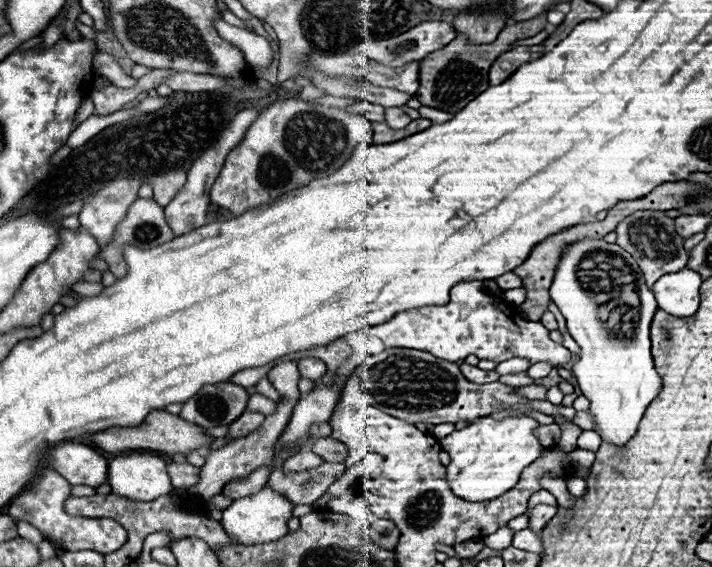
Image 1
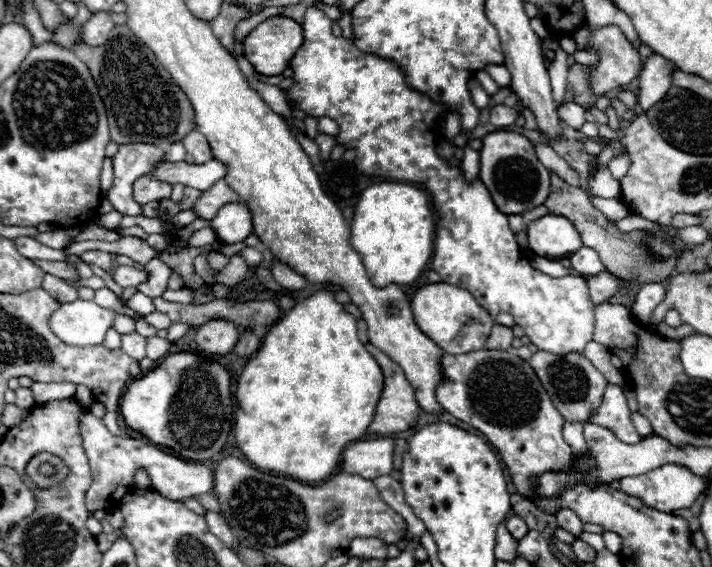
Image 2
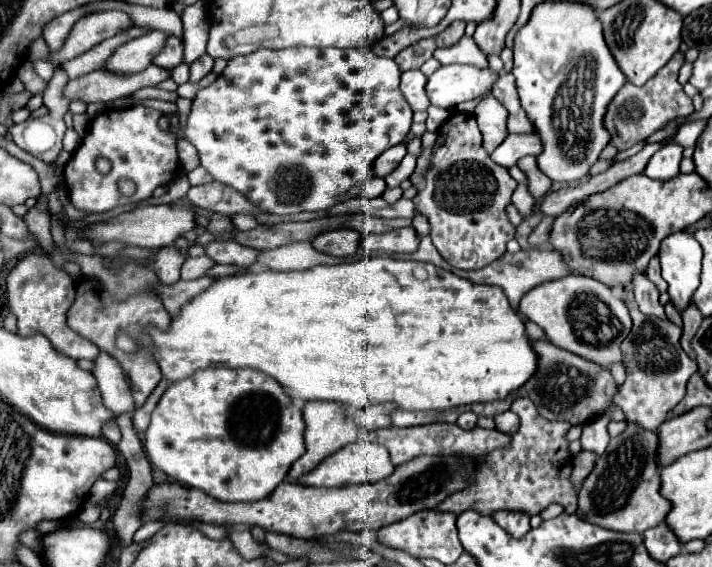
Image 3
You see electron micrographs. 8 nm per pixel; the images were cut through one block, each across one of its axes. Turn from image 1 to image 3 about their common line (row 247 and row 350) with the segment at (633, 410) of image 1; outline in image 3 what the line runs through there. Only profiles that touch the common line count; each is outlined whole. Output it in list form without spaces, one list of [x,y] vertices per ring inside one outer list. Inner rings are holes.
[[[568,274],[568,278],[560,278],[556,282],[544,282],[544,286],[534,286],[532,290],[528,290],[528,294],[522,296],[518,310],[528,320],[536,322],[546,332],[546,336],[548,336],[548,340],[552,344],[556,344],[556,346],[560,346],[564,350],[570,350],[570,352],[574,352],[578,356],[584,356],[584,358],[608,368],[612,362],[620,362],[620,350],[618,350],[620,338],[616,338],[616,342],[608,342],[608,346],[588,346],[588,342],[580,342],[580,338],[576,338],[576,332],[572,330],[572,322],[570,322],[570,314],[568,314],[570,302],[576,298],[576,294],[588,294],[588,292],[596,294],[612,310],[612,314],[616,314],[616,318],[620,318],[620,324],[622,324],[622,332],[620,334],[628,334],[630,326],[632,326],[632,320],[630,320],[626,304],[618,296],[614,296],[614,292],[606,284],[602,284],[602,282],[594,280],[594,278],[582,276],[582,274]]]

